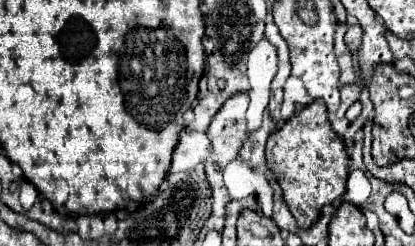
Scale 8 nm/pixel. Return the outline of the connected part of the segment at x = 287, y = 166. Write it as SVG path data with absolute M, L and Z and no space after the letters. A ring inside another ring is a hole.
M314 100L302 112L296 112L286 120L280 130L270 134L266 144L266 164L276 176L284 200L300 228L310 228L326 204L342 198L348 180L348 154L342 138L328 122L322 100Z

